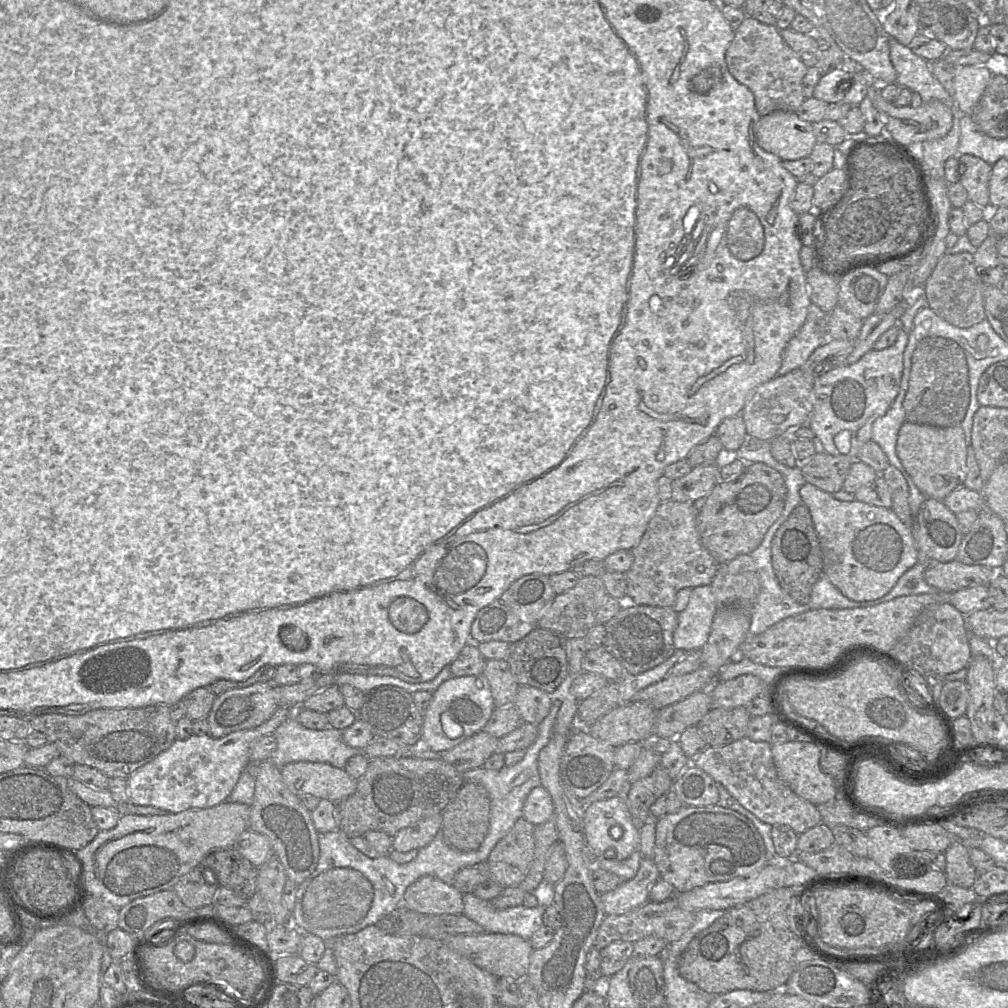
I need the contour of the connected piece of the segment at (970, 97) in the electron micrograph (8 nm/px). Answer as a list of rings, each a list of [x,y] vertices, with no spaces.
[[[984,64],[955,66],[954,103],[959,113],[971,116],[991,76]]]

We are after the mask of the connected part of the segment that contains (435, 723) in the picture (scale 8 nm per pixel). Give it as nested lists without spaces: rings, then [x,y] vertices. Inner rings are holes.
[[[483,673],[447,679],[433,693],[424,713],[422,740],[437,753],[449,750],[467,737],[483,730],[495,709],[490,684]]]

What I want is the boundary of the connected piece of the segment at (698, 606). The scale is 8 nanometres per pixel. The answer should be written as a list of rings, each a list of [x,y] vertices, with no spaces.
[[[711,585],[692,588],[688,604],[678,613],[673,634],[676,650],[700,650],[708,641],[717,603]]]

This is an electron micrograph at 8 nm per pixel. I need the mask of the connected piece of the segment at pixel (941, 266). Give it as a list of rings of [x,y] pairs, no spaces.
[[[946,253],[938,261],[924,286],[927,306],[949,324],[958,328],[969,328],[986,319],[983,299],[985,286],[976,271],[972,254]]]

